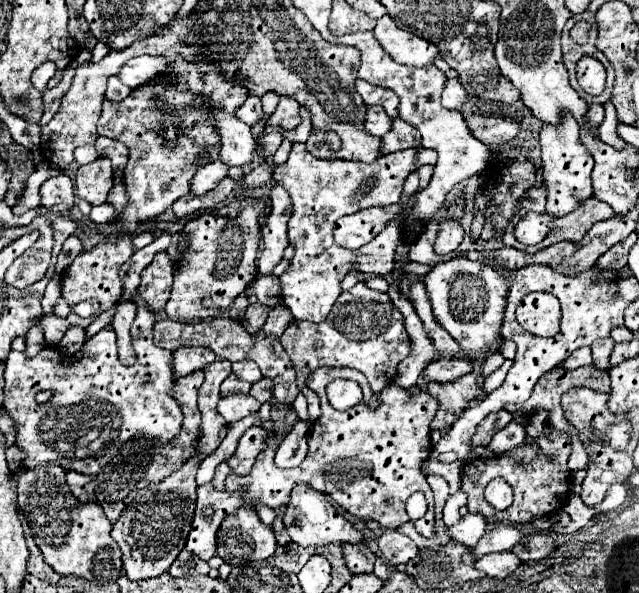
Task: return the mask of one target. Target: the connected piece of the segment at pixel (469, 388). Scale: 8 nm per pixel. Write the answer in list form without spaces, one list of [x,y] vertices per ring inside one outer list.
[[[477,374],[461,376],[461,380],[449,384],[427,384],[427,392],[439,402],[439,418],[433,418],[431,430],[447,432],[455,420],[459,420],[461,412],[479,402],[481,398],[481,384],[477,382]]]

